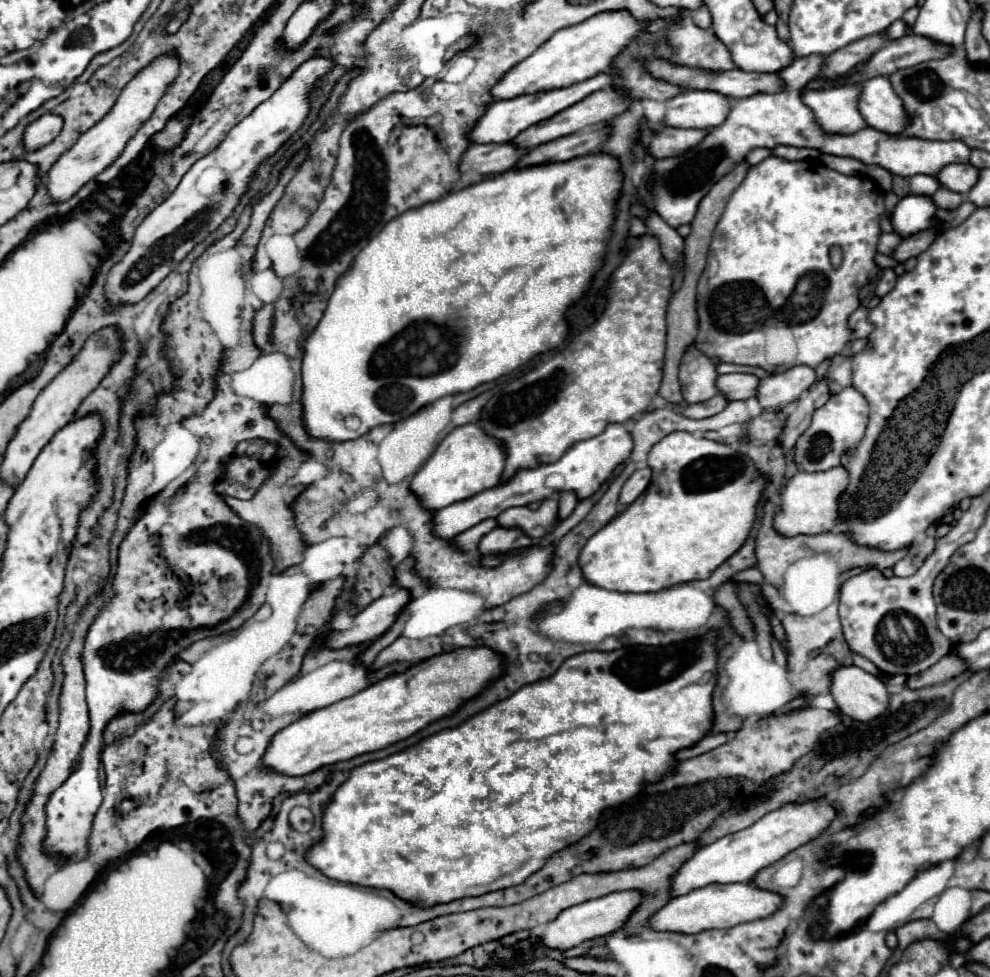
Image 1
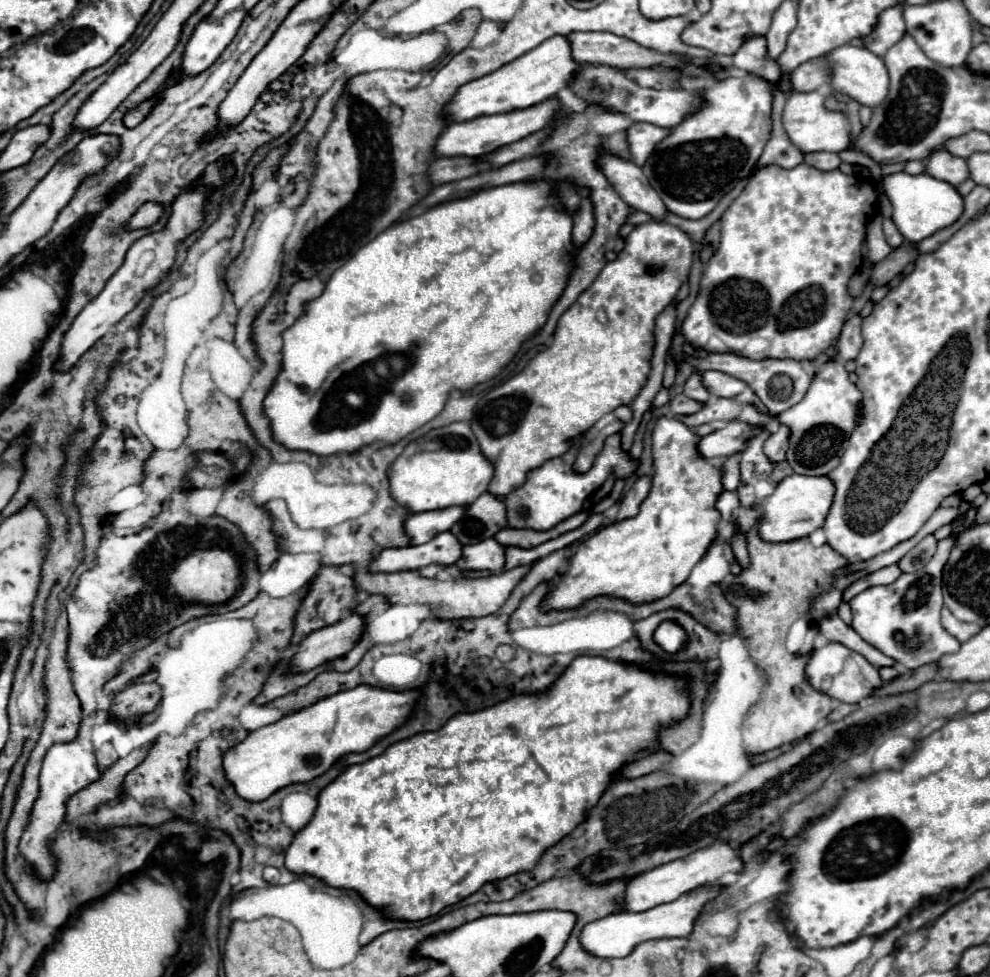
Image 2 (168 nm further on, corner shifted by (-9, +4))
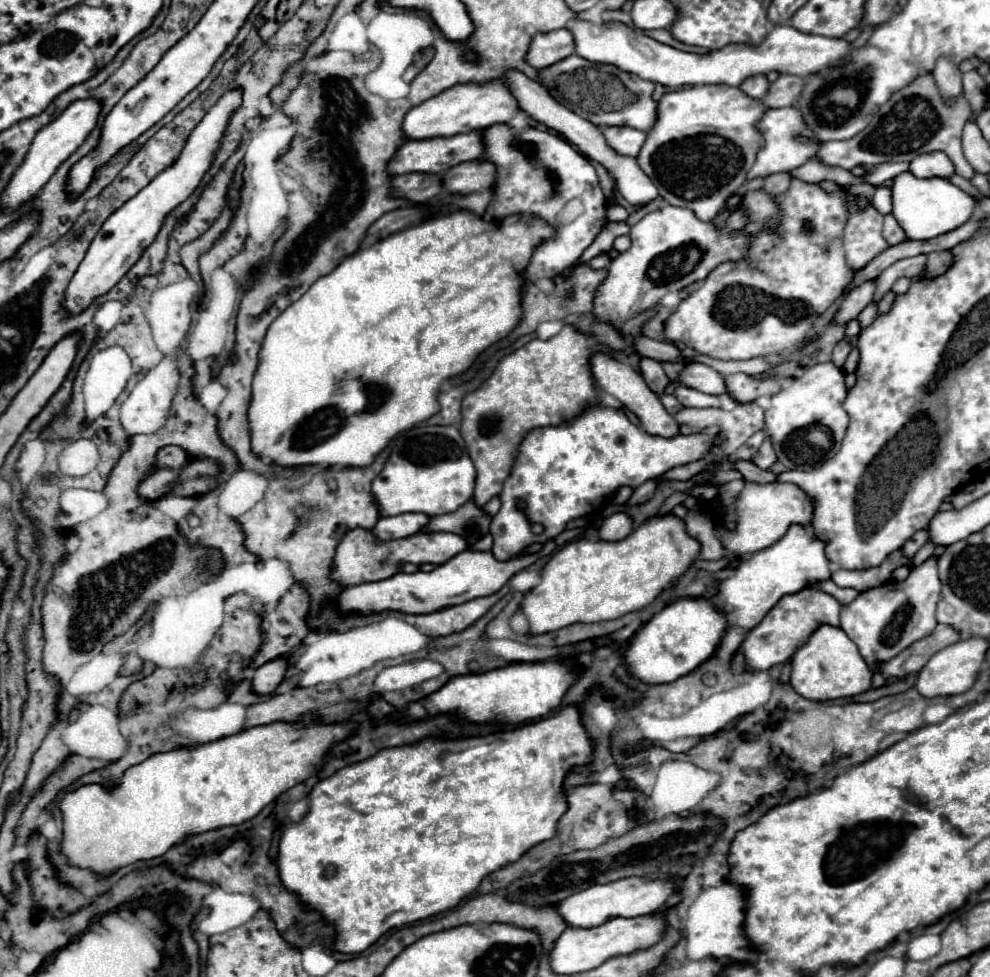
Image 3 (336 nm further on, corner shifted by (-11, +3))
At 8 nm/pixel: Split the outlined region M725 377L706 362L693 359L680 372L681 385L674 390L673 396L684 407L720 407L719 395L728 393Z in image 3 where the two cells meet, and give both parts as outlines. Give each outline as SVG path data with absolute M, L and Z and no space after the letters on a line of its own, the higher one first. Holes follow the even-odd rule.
M693 359L685 364L678 380L681 385L719 397L721 394L728 393L725 377L706 362L699 363Z
M680 385L676 390L674 390L675 398L684 405L684 407L693 407L693 408L707 408L707 407L720 407L719 397L704 394L704 392L699 392L694 390L694 388Z

